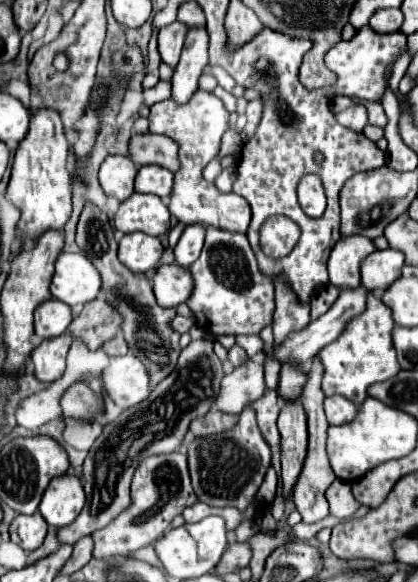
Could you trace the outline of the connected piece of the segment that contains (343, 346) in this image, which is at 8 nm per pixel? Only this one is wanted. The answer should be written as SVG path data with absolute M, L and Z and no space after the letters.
M371 291L367 295L367 311L359 315L357 319L351 319L347 323L347 331L335 339L335 343L329 343L319 351L321 361L325 365L325 377L323 377L323 391L325 395L343 395L355 405L361 405L367 397L369 385L377 381L387 381L399 373L397 355L391 343L391 331L395 323L391 317L391 309L377 299Z

